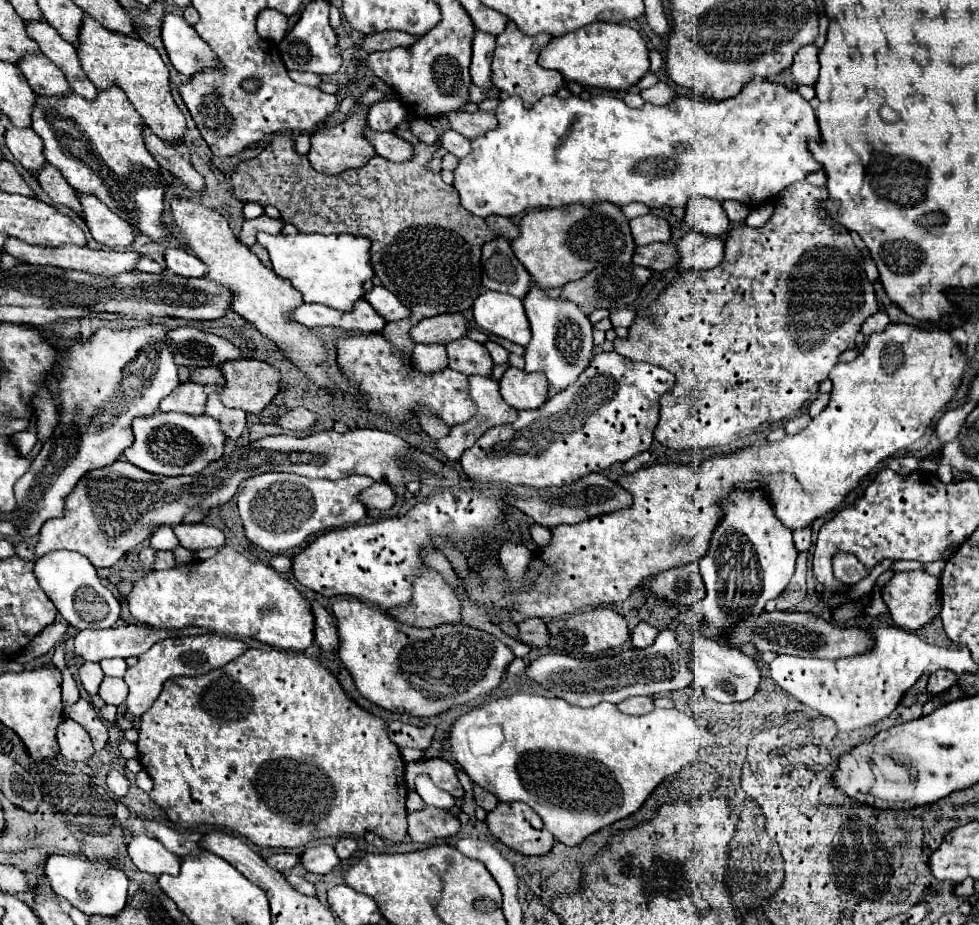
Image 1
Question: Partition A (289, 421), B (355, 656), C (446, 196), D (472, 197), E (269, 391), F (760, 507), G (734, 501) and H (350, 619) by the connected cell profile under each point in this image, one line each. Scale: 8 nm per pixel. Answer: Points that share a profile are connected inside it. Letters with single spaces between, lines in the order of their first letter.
A
B H
C
D
E
F G

